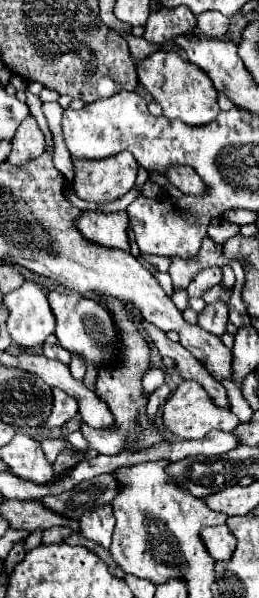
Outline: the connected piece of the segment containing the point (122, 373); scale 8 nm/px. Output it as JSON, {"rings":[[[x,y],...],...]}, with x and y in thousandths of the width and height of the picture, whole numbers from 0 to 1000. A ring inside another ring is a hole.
{"rings":[[[382,495],[413,515],[413,522],[436,532],[436,542],[459,555],[459,592],[452,592],[452,605],[444,612],[390,612],[382,625],[375,625],[375,645],[367,645],[367,659],[429,682],[436,692],[436,709],[421,716],[375,719],[336,712],[328,706],[313,706],[313,722],[328,729],[328,736],[344,739],[344,749],[375,753],[382,759],[459,759],[459,756],[544,756],[568,753],[614,739],[637,739],[637,732],[614,726],[598,706],[575,706],[568,699],[568,669],[575,659],[552,656],[552,625],[583,615],[575,609],[575,579],[552,569],[544,555],[529,552],[521,538],[514,538],[514,522],[498,518],[498,512],[467,502],[421,498],[421,495]],[[521,716],[544,716],[544,726],[529,726]]]}

